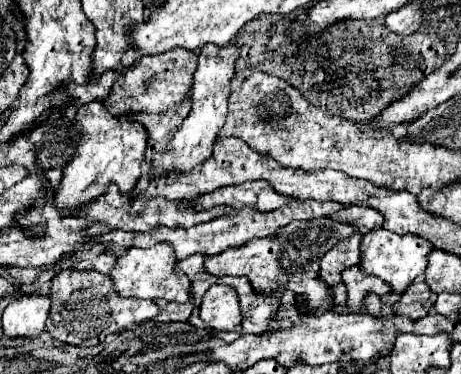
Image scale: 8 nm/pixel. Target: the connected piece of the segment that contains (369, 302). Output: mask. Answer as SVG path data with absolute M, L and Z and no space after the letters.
M368 293L368 297L364 297L364 303L362 303L362 309L364 313L370 313L372 317L378 317L380 315L380 297L376 293Z

